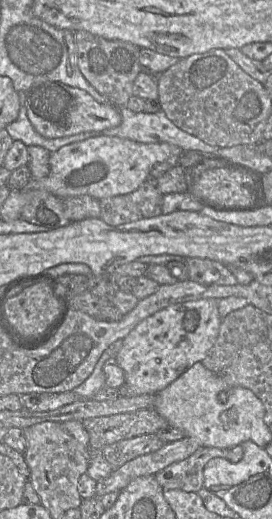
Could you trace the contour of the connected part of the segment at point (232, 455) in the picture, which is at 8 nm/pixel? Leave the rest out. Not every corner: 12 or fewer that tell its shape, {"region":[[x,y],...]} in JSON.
{"region":[[241,444],[201,446],[154,476],[164,490],[198,492],[210,459],[237,463]]}

